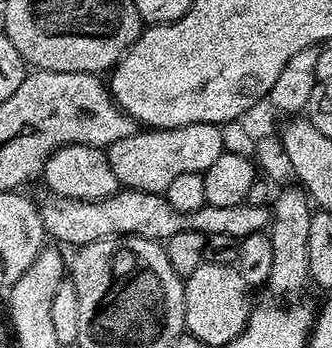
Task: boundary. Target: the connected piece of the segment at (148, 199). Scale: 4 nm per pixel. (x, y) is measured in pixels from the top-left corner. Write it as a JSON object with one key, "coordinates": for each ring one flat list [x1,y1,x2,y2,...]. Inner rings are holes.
{"coordinates":[[120,188,118,193,114,193,113,196,106,197,100,201,74,201,68,197,47,195,44,201,40,200,38,202,38,207,44,234,48,238,56,237,57,240,71,245,70,247,78,247,80,245,88,245,94,241,103,241,107,237,125,237,128,235,166,243,173,235,177,235,177,231,197,231,207,237,212,237,213,235,233,235,242,239,254,233,264,232,271,224,270,208,266,204,264,206,251,204,250,200,236,203,233,207,213,207,205,204,197,211,182,213,174,209,162,193,146,193,140,189]]}

